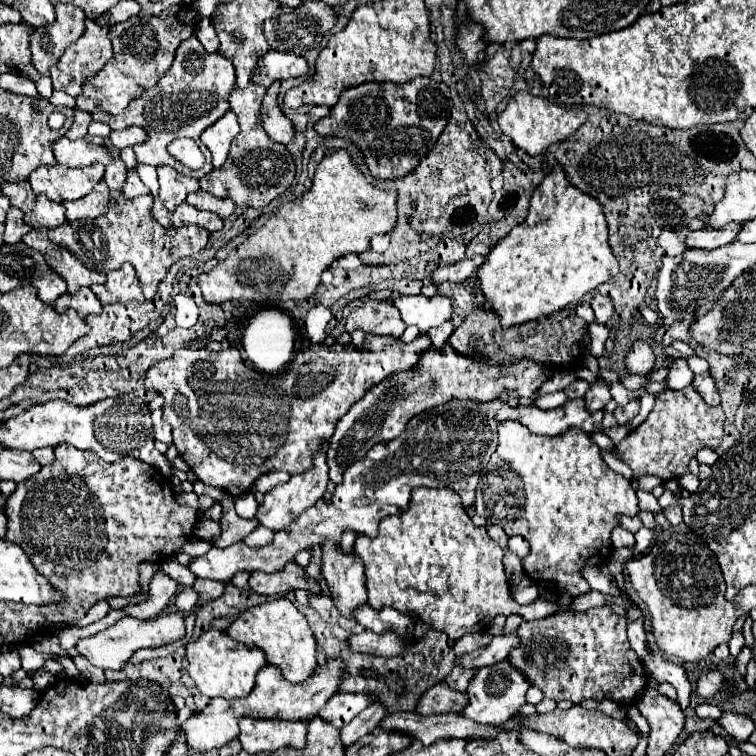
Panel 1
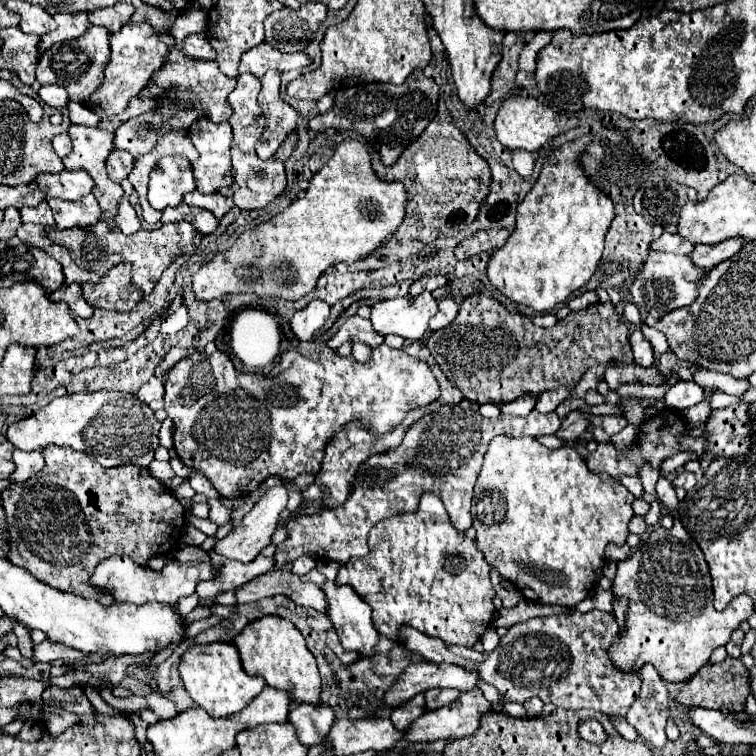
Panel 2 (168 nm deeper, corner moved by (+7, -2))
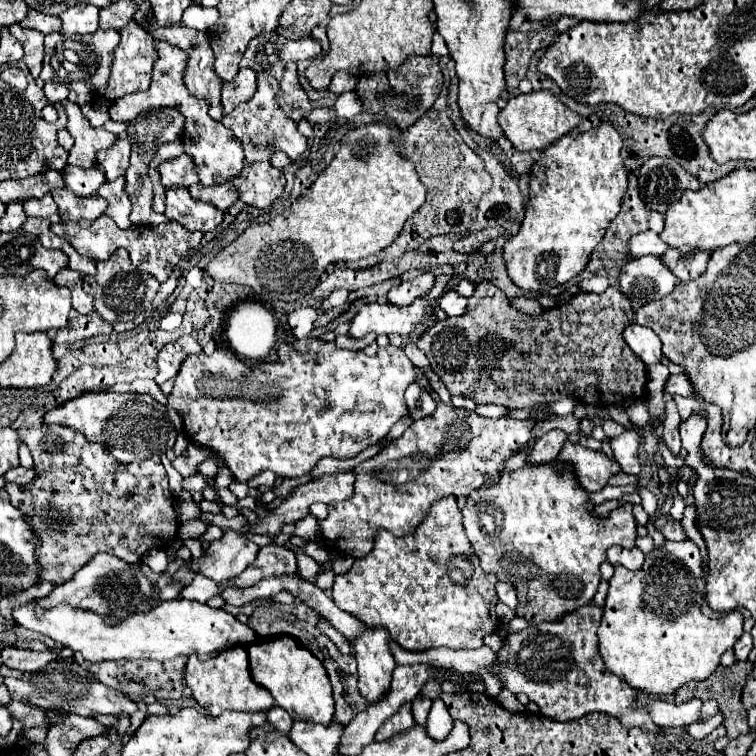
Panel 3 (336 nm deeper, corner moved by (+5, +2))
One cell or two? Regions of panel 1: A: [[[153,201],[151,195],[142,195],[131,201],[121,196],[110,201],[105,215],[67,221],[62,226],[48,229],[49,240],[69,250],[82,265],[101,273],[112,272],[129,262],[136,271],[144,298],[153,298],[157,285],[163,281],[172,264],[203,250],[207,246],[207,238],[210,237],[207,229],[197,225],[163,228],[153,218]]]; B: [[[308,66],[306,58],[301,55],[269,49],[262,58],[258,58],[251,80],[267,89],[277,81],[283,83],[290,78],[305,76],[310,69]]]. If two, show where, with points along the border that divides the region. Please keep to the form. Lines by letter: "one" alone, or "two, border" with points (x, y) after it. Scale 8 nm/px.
A: one
B: one

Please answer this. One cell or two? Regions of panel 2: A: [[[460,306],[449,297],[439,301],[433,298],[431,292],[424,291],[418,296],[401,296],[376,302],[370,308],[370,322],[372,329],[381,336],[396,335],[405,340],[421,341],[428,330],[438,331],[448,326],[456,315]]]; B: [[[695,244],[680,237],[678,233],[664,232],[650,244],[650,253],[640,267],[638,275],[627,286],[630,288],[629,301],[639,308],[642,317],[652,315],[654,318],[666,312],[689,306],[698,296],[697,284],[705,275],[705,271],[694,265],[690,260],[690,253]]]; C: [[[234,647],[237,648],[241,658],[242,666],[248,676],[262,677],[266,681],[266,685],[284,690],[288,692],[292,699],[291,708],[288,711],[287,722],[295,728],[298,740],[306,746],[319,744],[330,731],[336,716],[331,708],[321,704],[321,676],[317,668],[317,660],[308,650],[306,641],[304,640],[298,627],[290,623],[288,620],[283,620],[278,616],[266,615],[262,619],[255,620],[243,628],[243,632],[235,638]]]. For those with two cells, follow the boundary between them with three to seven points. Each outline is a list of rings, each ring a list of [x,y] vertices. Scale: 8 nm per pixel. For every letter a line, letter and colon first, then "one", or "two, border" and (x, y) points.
A: two, border (437, 301), (437, 310), (428, 321), (429, 329)
B: two, border (651, 251), (661, 250), (688, 255)
C: two, border (292, 704), (294, 702), (305, 702), (313, 705), (320, 704)

